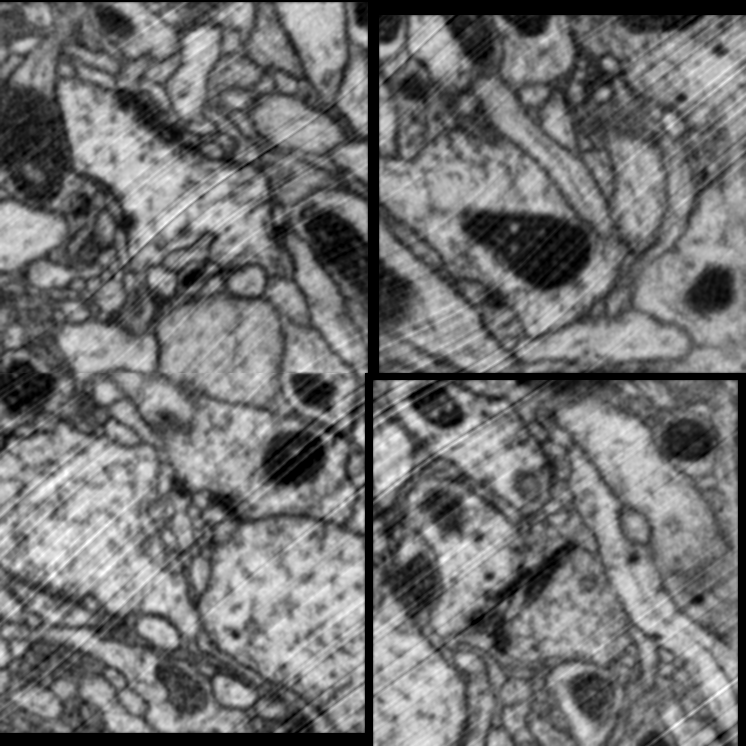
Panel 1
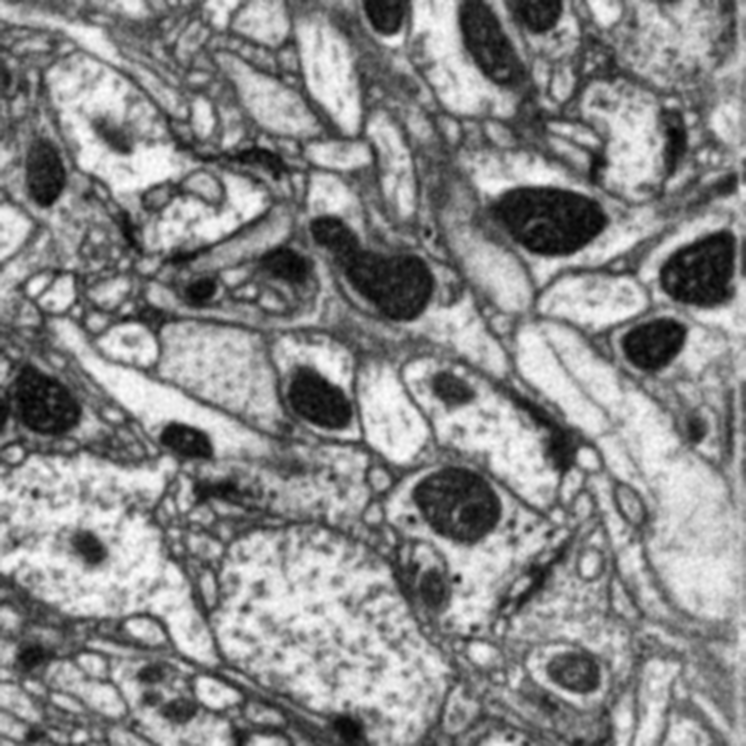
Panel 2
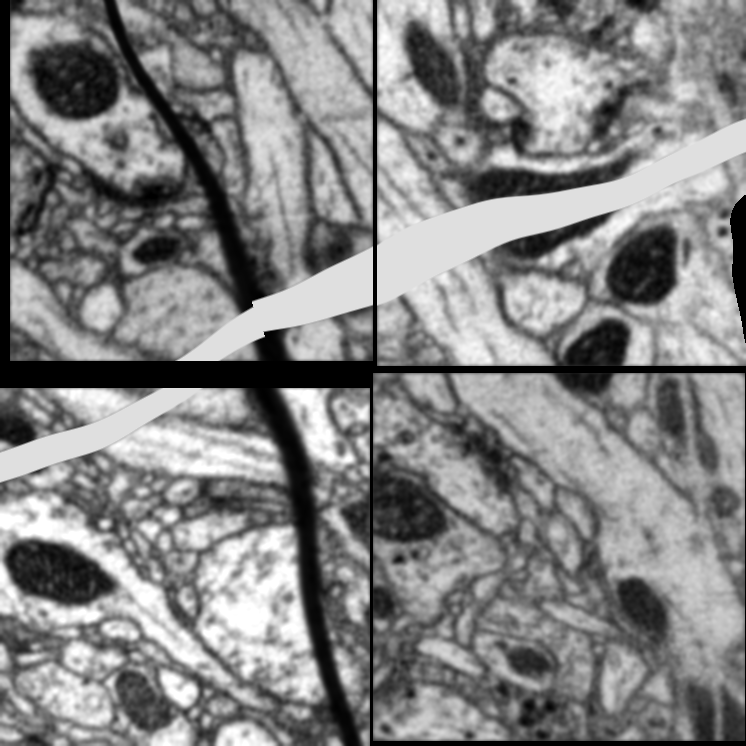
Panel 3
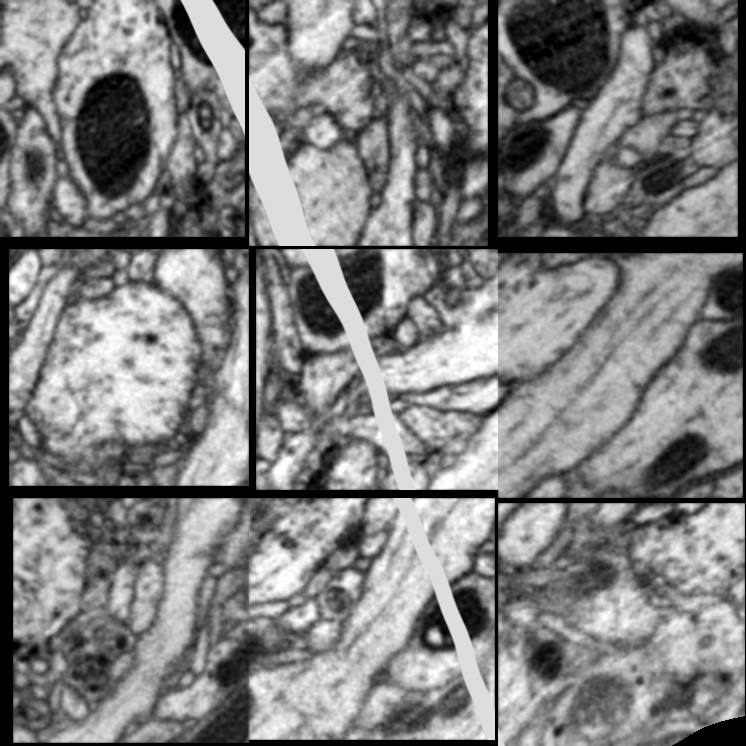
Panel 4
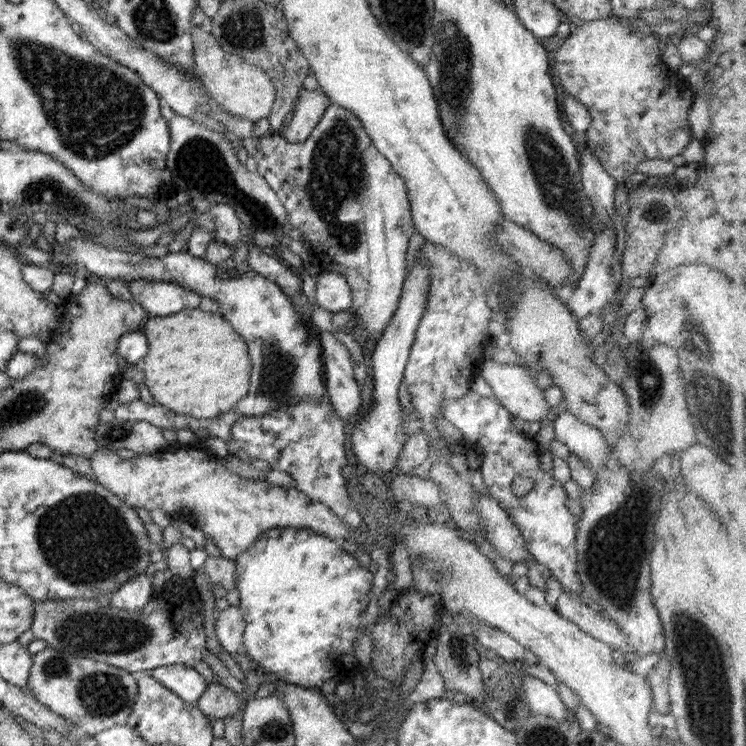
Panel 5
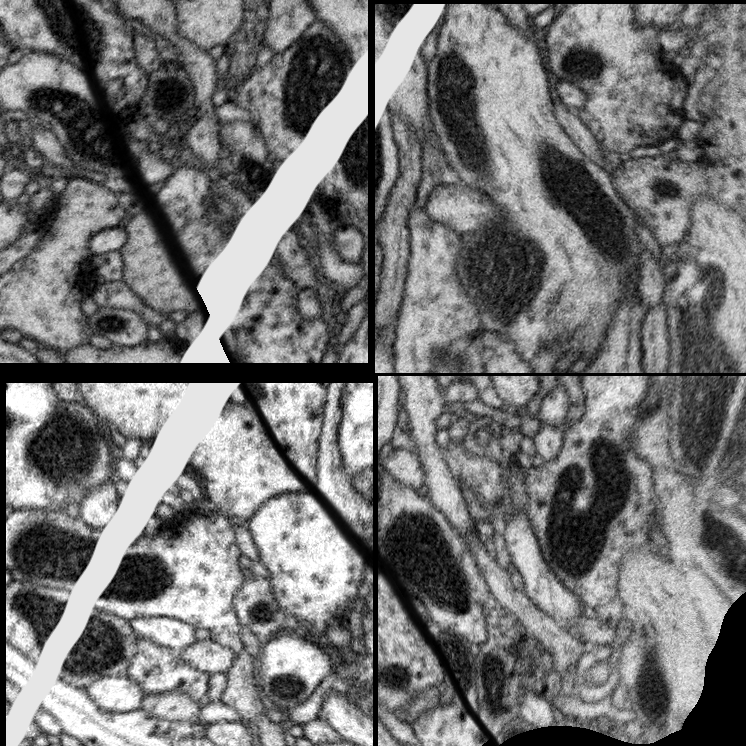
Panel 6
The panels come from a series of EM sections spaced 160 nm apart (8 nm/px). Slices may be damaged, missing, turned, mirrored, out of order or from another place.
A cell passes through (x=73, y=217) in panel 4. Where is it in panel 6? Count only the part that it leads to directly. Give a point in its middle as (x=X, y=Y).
(x=99, y=508)

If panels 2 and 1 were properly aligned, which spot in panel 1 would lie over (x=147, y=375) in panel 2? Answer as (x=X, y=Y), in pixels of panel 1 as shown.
(x=139, y=372)

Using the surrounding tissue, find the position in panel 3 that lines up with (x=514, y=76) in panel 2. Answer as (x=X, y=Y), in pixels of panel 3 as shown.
(x=432, y=54)

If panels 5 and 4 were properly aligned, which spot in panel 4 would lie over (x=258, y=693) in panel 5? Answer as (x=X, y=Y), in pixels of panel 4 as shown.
(x=23, y=344)

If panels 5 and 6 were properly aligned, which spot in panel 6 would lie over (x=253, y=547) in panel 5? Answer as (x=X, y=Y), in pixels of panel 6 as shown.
(x=261, y=512)

